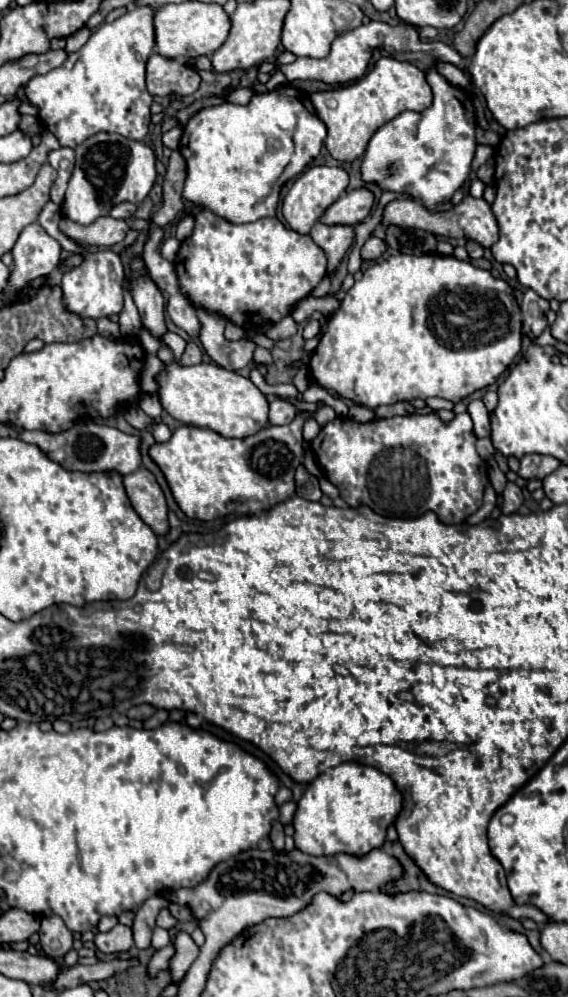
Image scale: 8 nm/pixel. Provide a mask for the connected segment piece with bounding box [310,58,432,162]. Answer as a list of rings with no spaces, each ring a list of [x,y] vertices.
[[[380,58],[376,66],[360,80],[330,92],[316,92],[310,96],[318,118],[326,124],[328,136],[324,140],[328,152],[336,160],[354,162],[364,156],[372,134],[406,110],[420,112],[432,106],[432,90],[426,82],[426,74],[410,62],[398,62],[394,58]]]

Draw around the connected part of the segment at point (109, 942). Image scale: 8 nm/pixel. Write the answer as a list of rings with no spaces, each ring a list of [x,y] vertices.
[[[116,924],[110,932],[106,934],[96,934],[94,944],[100,952],[104,954],[116,954],[116,952],[126,952],[134,940],[132,940],[132,928],[124,926],[124,924]]]

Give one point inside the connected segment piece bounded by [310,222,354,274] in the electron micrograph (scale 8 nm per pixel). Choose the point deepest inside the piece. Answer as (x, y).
(335, 240)

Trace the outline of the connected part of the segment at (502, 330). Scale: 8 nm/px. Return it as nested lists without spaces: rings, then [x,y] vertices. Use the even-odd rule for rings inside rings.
[[[396,254],[396,256],[380,260],[380,262],[372,264],[370,268],[366,268],[362,280],[358,280],[348,290],[348,294],[340,302],[340,308],[328,320],[318,348],[310,354],[310,374],[314,378],[314,382],[320,384],[322,388],[326,388],[330,394],[352,400],[352,402],[368,406],[368,408],[376,408],[380,404],[394,404],[394,402],[400,402],[400,400],[428,398],[428,396],[444,398],[444,400],[450,400],[450,402],[460,402],[466,396],[474,394],[476,390],[482,390],[482,388],[494,384],[508,370],[508,366],[514,362],[514,358],[518,356],[520,350],[522,350],[522,316],[520,316],[520,308],[514,300],[512,288],[502,278],[494,278],[488,270],[476,268],[470,262],[456,260],[454,256]]]

